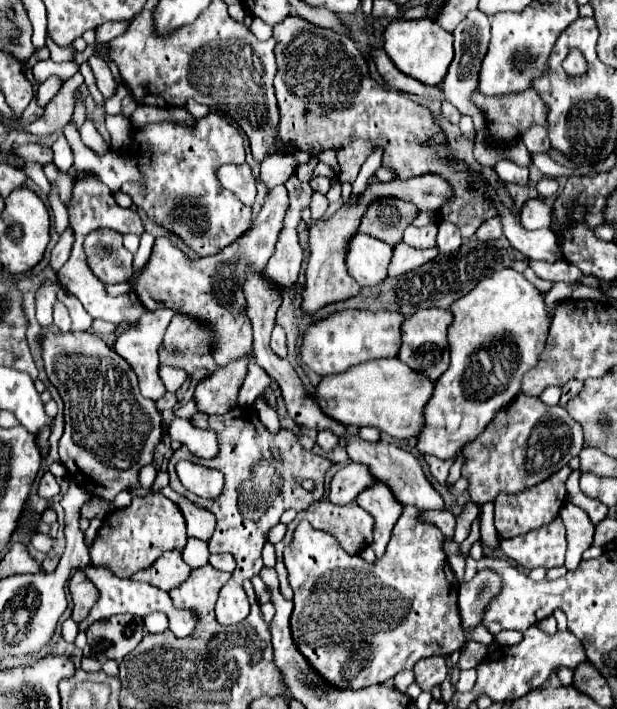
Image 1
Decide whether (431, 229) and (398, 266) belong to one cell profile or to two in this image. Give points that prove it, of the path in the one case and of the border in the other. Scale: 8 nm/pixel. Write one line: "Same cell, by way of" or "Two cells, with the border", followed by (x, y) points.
Two cells, with the border (402, 241), (405, 242), (405, 244), (408, 244), (409, 246), (412, 246), (416, 249), (429, 249), (436, 247)

